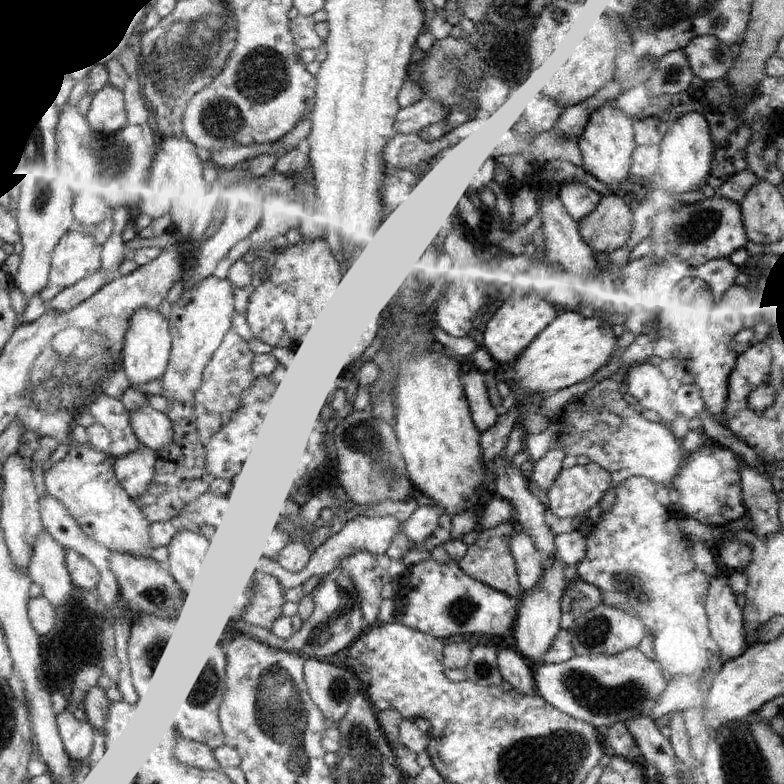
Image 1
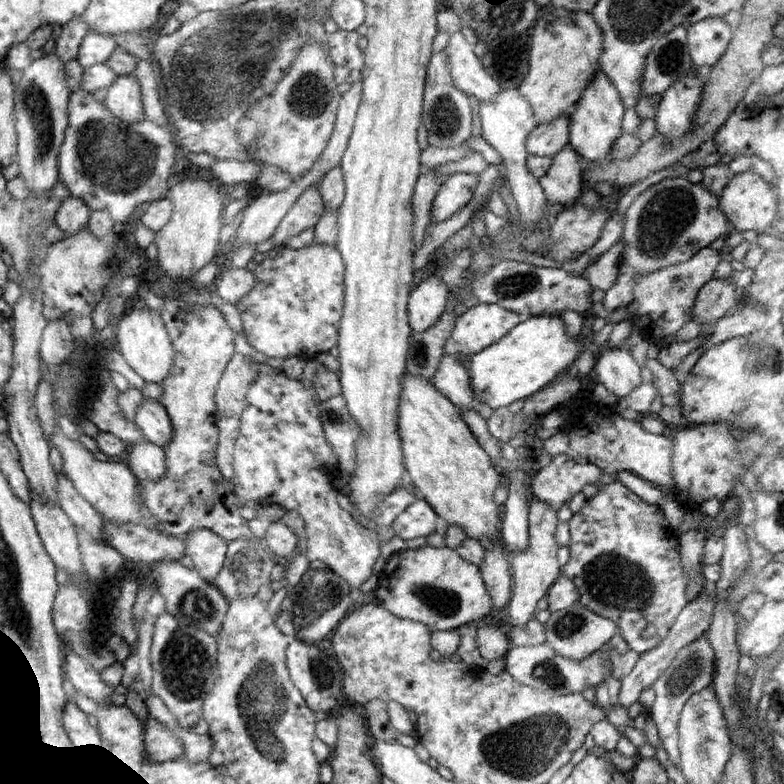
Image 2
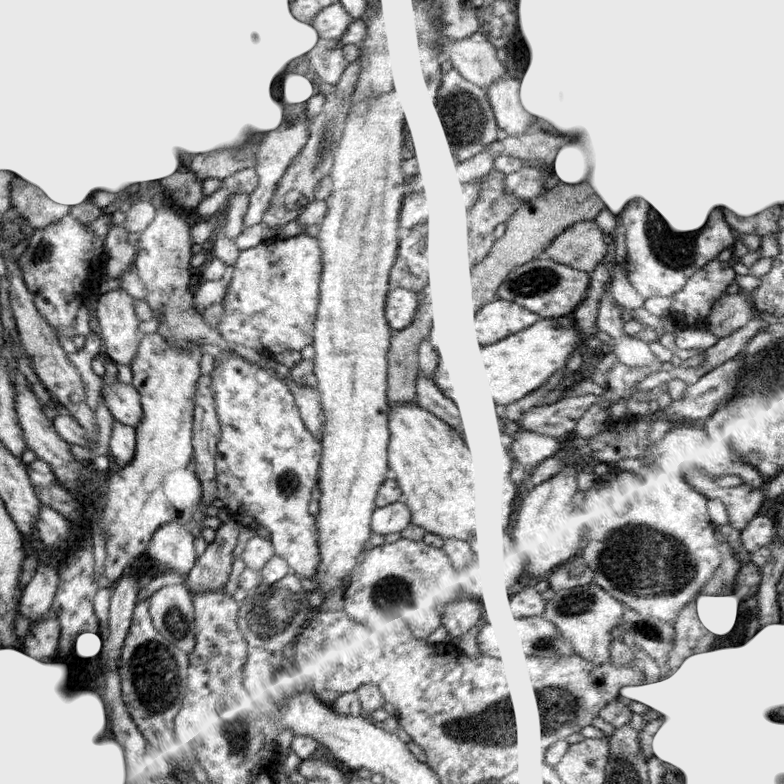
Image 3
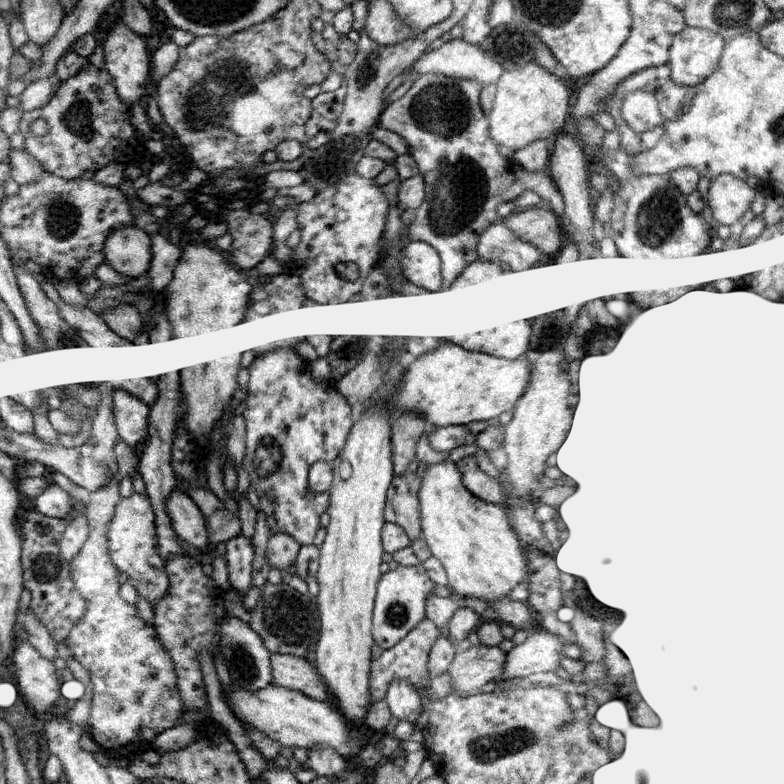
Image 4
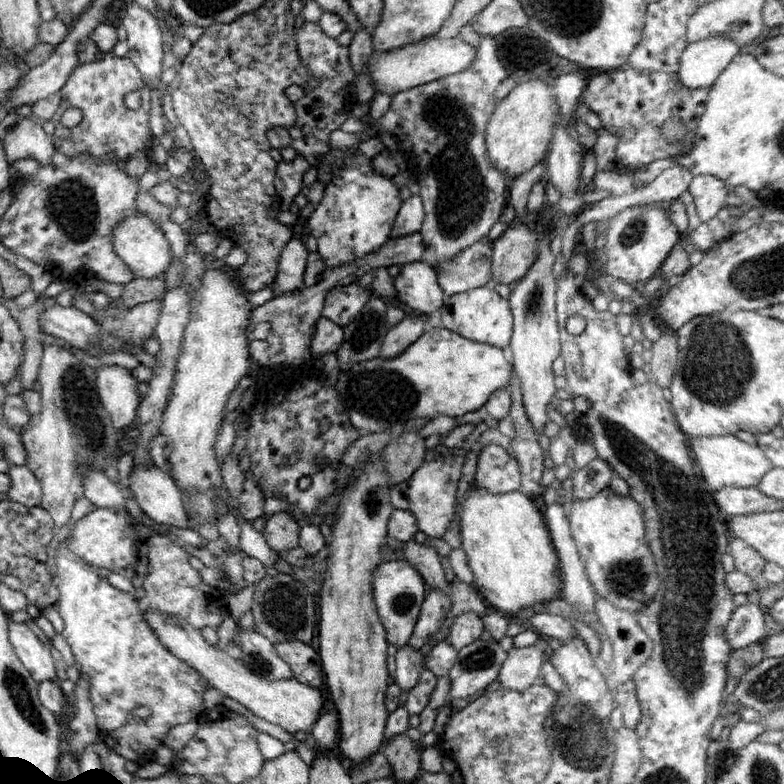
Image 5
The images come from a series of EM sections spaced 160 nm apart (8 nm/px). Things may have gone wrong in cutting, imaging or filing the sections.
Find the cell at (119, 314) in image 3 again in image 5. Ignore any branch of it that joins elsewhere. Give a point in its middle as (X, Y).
(147, 255)

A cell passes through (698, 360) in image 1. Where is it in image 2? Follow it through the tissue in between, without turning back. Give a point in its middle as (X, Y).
(664, 302)

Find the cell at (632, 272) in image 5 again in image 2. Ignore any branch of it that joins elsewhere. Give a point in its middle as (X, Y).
(672, 221)

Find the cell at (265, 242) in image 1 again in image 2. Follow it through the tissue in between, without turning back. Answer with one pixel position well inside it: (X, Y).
(306, 213)

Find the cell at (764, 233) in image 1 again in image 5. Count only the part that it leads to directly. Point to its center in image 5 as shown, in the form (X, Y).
(711, 198)

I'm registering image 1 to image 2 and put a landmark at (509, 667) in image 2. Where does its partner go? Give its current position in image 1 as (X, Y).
(524, 679)

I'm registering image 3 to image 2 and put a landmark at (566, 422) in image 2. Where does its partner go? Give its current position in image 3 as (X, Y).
(586, 413)

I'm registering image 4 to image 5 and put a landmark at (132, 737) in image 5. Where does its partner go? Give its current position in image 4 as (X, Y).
(126, 746)

